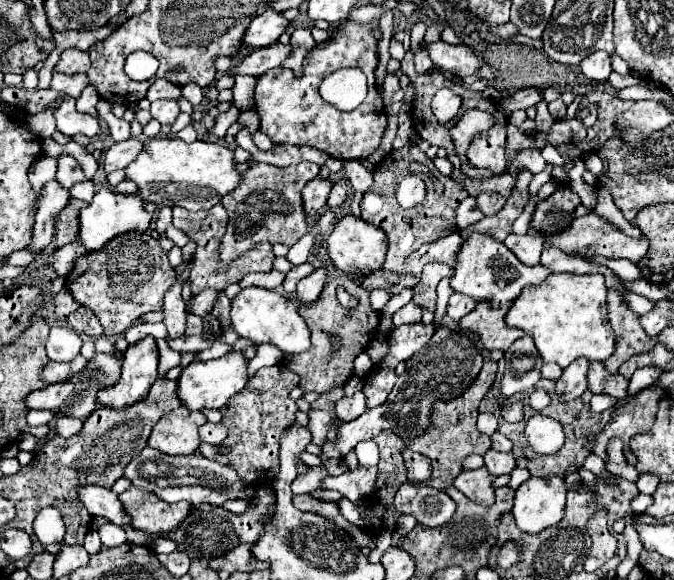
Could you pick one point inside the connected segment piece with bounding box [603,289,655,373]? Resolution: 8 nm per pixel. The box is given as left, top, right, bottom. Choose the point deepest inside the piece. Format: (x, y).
(631, 340)

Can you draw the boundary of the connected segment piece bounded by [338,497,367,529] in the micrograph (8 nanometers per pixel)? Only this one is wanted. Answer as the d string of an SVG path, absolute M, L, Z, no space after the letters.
M342 498L338 502L340 513L352 524L362 528L367 528L366 521L362 518L358 511L357 505L351 503L347 498Z

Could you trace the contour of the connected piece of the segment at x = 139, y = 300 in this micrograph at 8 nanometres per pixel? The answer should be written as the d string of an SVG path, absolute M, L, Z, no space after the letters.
M125 233L117 239L113 239L111 243L107 243L101 251L93 251L85 257L81 257L75 263L75 269L71 271L71 275L67 277L67 289L71 291L71 295L85 307L89 307L97 319L103 325L103 333L107 337L115 337L115 335L123 335L131 325L135 325L135 321L149 313L149 311L161 311L163 307L163 295L167 293L167 289L175 283L175 271L167 261L165 251L161 249L159 241L149 237L147 233L139 235L139 233Z

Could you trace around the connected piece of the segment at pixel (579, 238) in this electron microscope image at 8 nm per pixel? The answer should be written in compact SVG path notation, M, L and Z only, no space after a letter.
M589 211L585 217L577 217L569 229L557 233L557 235L543 235L547 245L553 245L565 253L573 253L573 255L605 255L609 259L629 259L633 263L637 263L649 249L649 241L645 239L645 235L641 237L629 237L623 231L619 231L613 223L601 219L597 213Z

